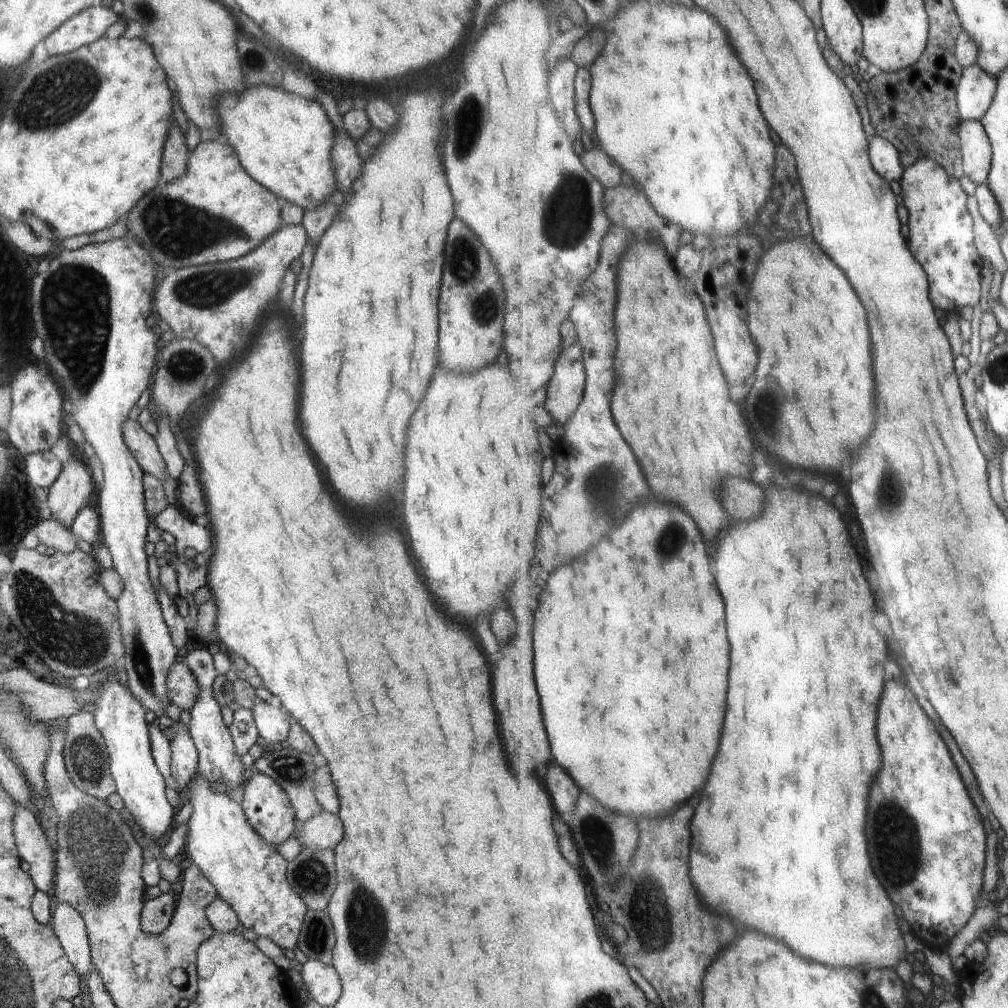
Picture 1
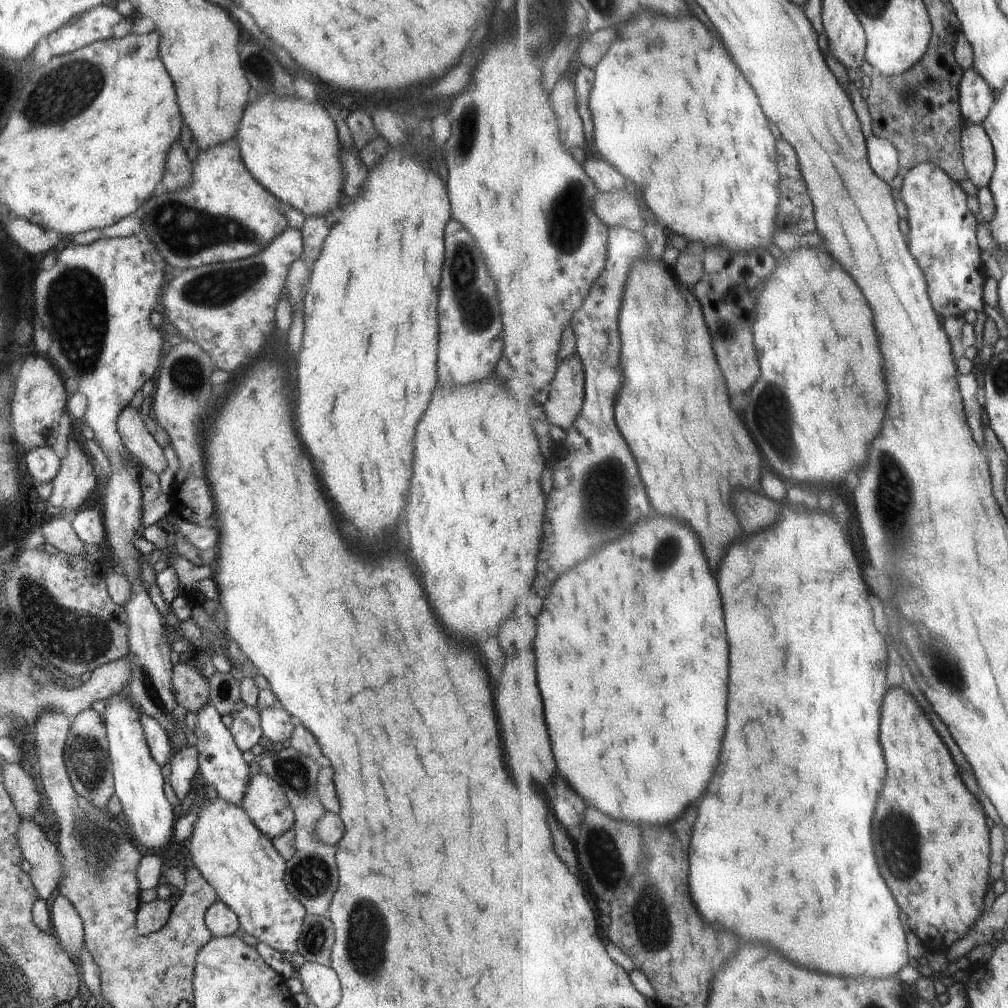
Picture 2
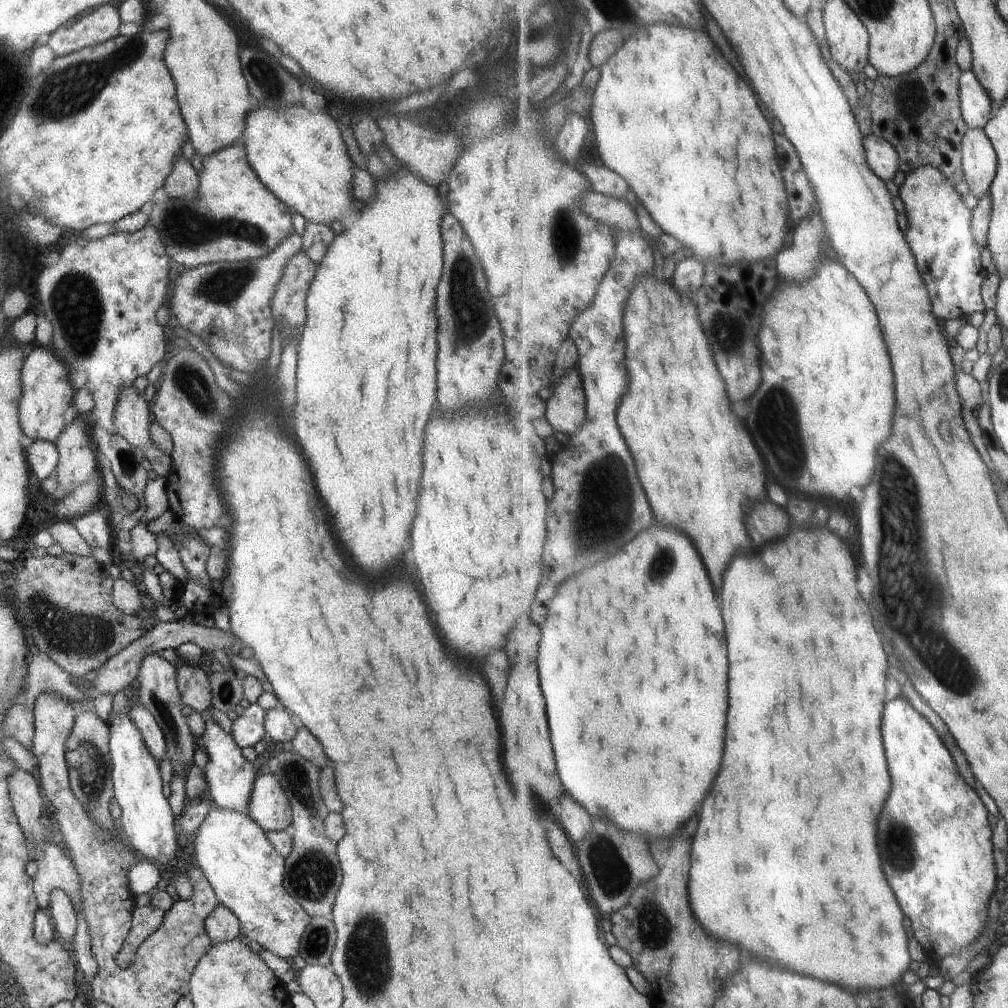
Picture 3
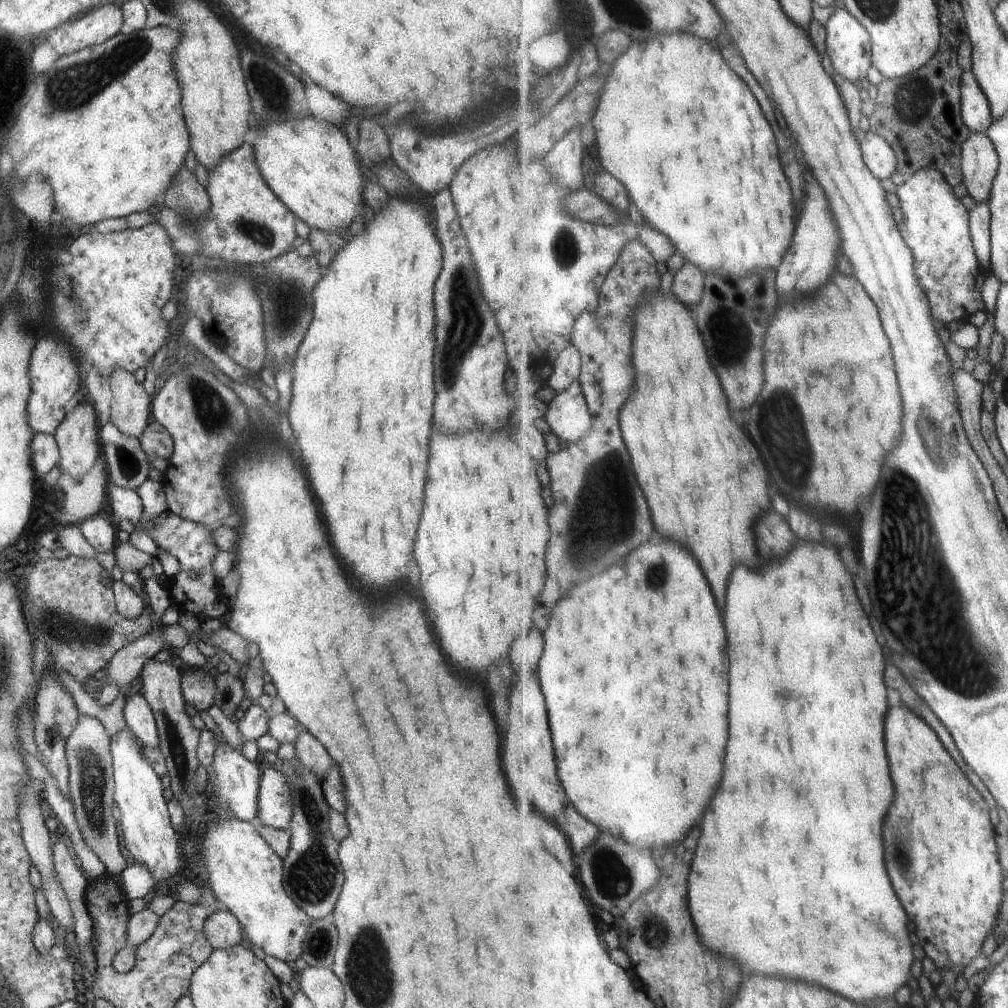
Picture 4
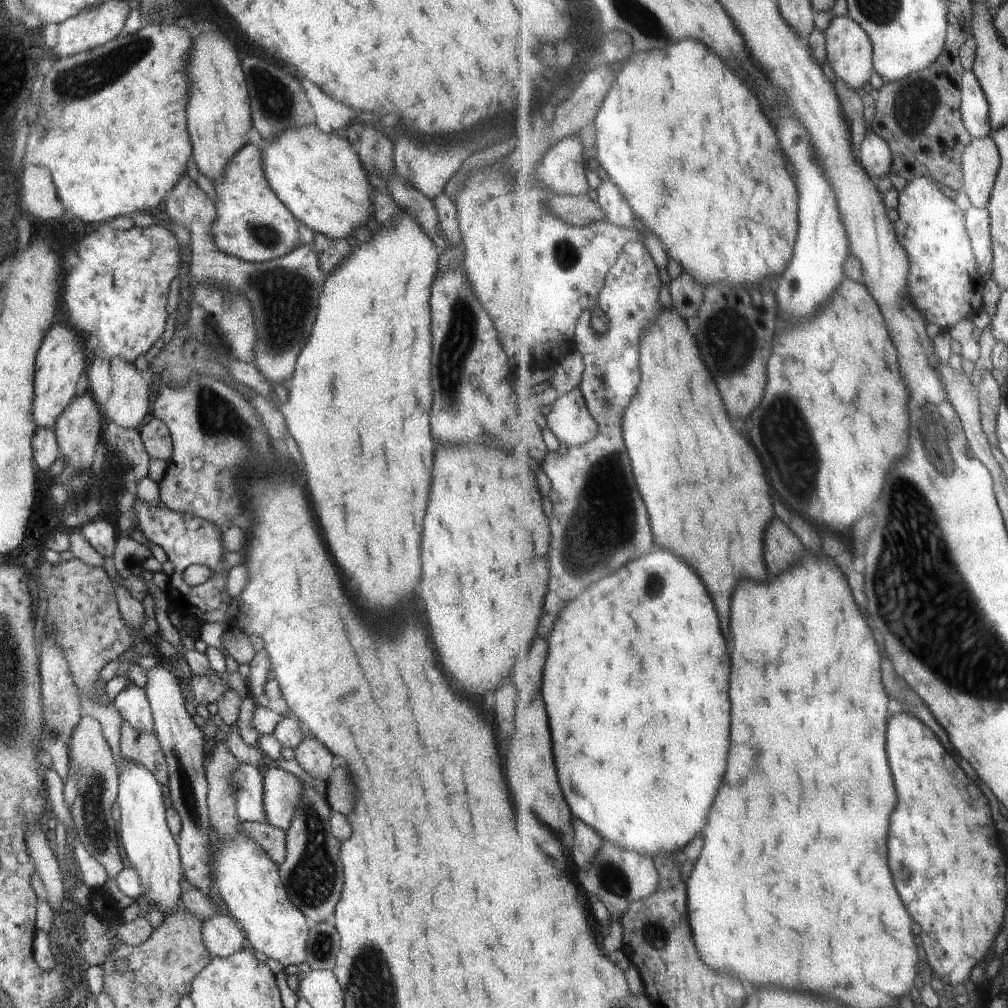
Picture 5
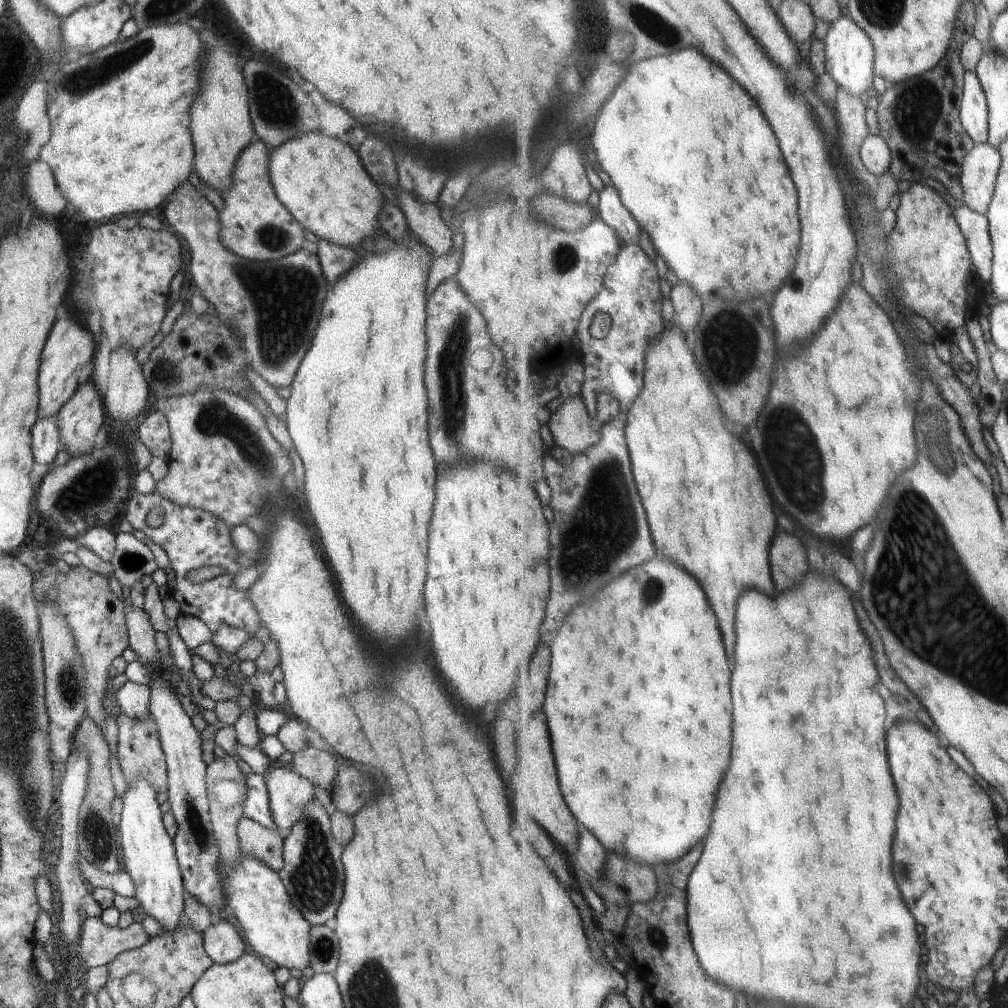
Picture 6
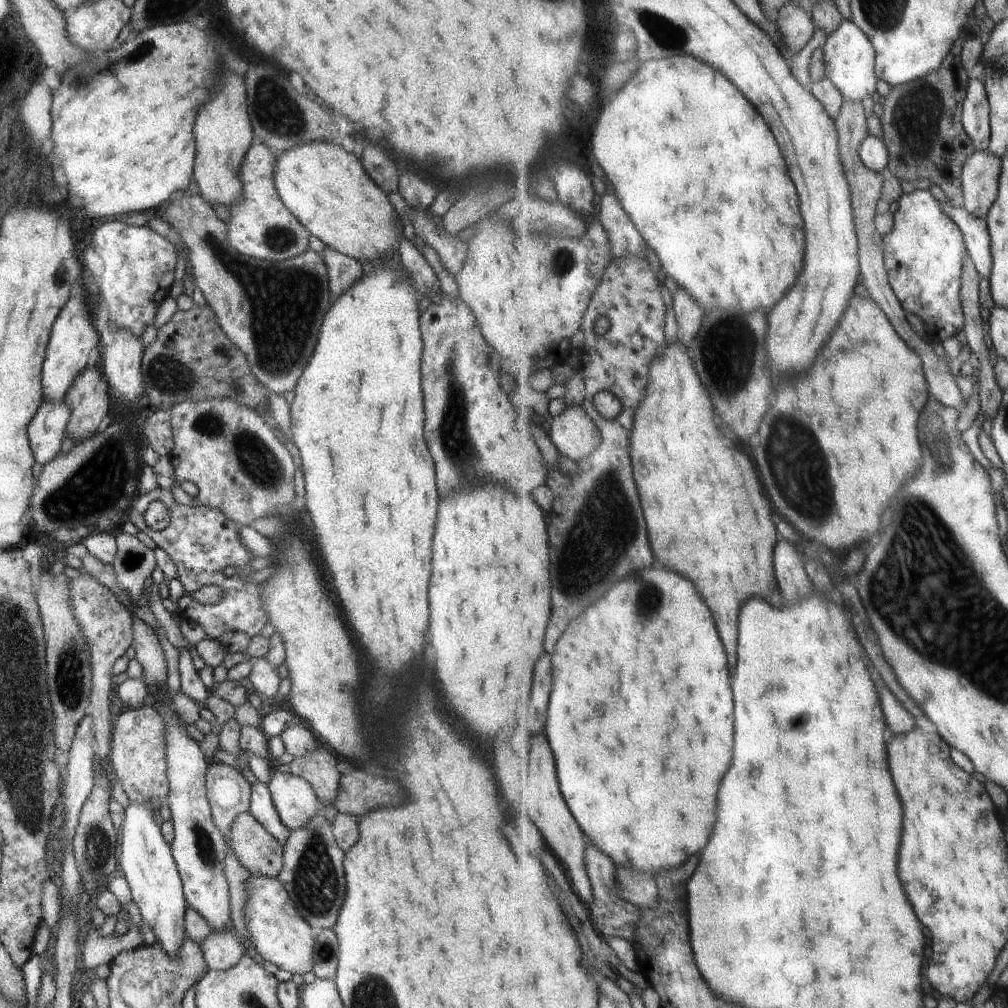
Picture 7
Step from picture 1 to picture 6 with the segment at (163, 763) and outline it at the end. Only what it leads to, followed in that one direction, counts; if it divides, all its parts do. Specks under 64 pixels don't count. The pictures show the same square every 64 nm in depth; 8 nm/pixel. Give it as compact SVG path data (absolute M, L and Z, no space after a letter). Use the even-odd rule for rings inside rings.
M128 681L116 692L120 712L130 720L146 720L150 716L149 686Z

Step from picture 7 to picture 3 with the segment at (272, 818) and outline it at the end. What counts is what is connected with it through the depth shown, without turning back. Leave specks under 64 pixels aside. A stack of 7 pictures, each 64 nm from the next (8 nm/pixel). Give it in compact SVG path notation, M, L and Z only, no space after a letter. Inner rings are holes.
M210 709L203 714L206 731L198 742L198 747L206 751L209 761L203 768L207 788L210 790L214 805L224 810L236 811L249 816L252 787L260 768L258 765L247 761L241 753L241 748L235 743L232 736L227 734L216 722L213 721Z

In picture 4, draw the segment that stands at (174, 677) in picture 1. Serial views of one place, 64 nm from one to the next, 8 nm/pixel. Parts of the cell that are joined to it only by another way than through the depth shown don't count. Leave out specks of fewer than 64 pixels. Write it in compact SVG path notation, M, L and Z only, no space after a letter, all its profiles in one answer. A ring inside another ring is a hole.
M181 668L181 691L185 701L198 713L214 704L216 685L214 671L210 669Z

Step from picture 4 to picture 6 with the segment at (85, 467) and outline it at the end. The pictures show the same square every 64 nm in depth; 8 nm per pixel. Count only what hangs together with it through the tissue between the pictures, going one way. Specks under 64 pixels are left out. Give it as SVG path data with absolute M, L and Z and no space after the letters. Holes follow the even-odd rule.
M90 377L75 389L75 394L72 394L72 398L62 406L58 414L58 430L62 448L66 448L70 456L88 454L94 448L96 435L104 422L104 414L106 410L102 404L102 397L95 384L92 384Z

